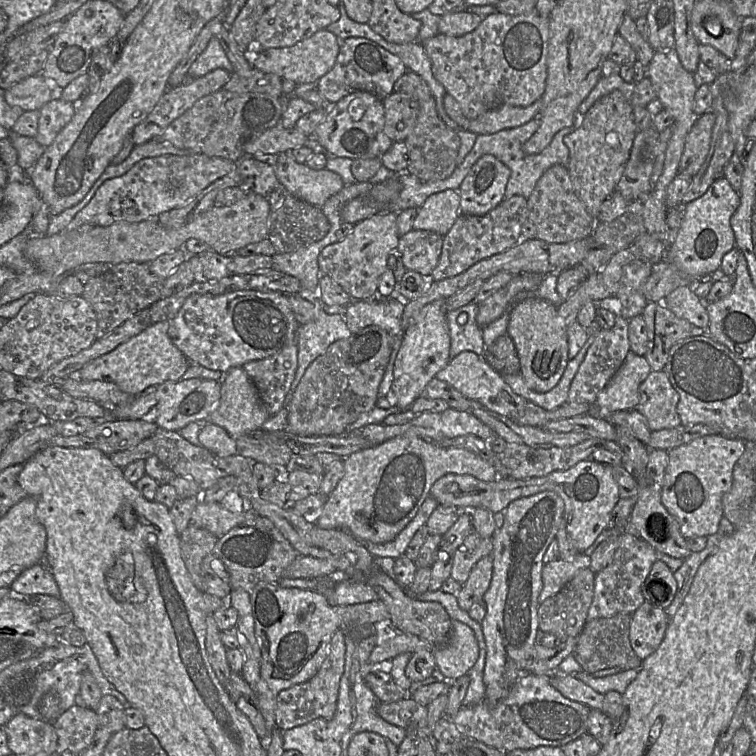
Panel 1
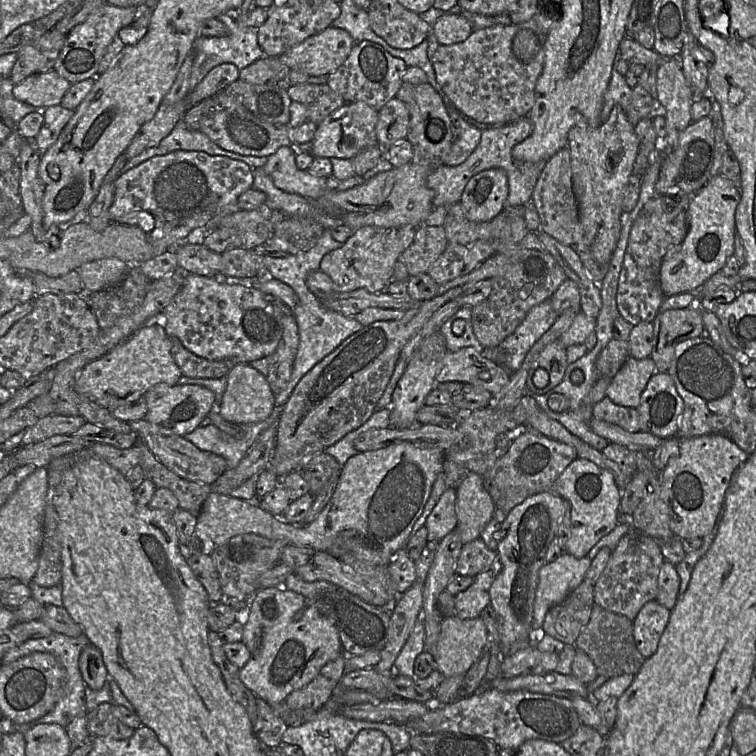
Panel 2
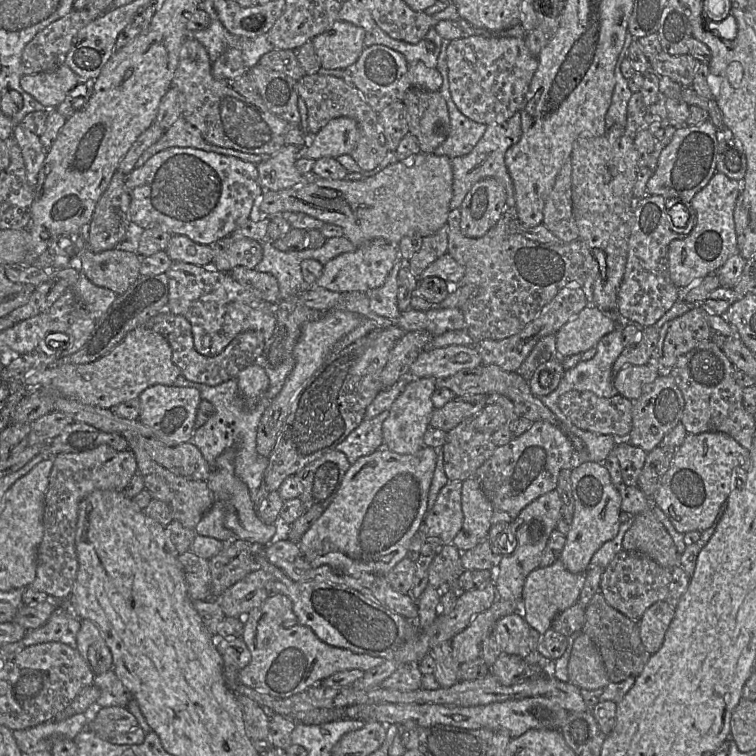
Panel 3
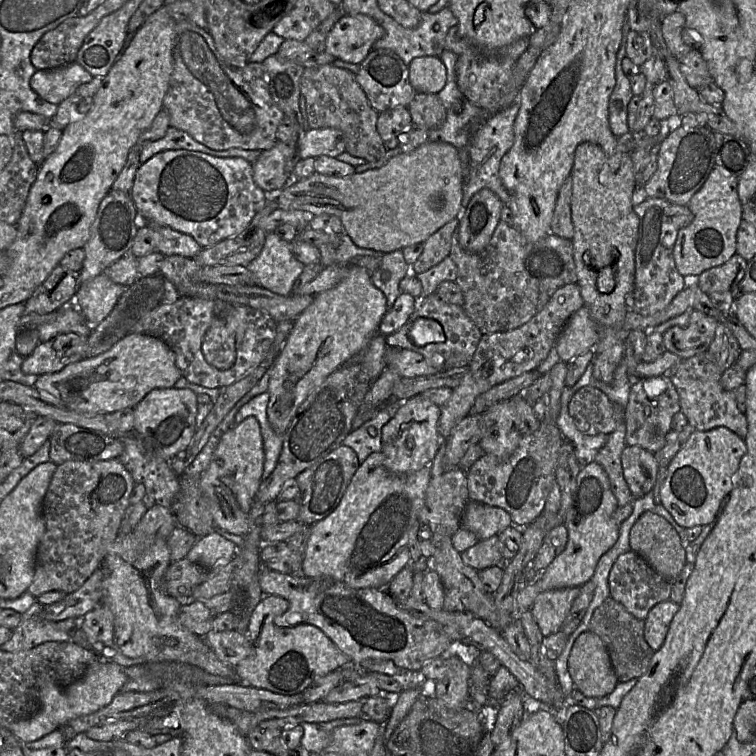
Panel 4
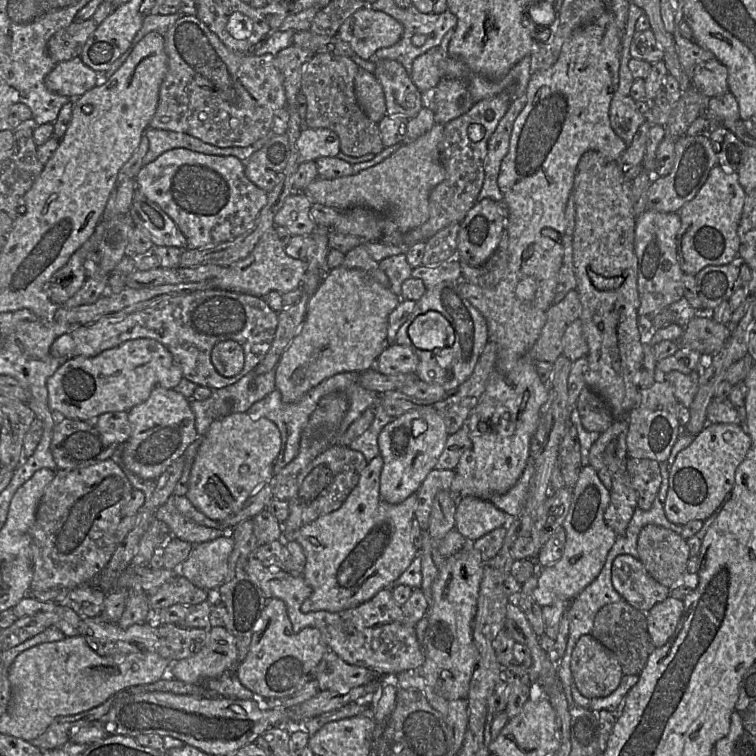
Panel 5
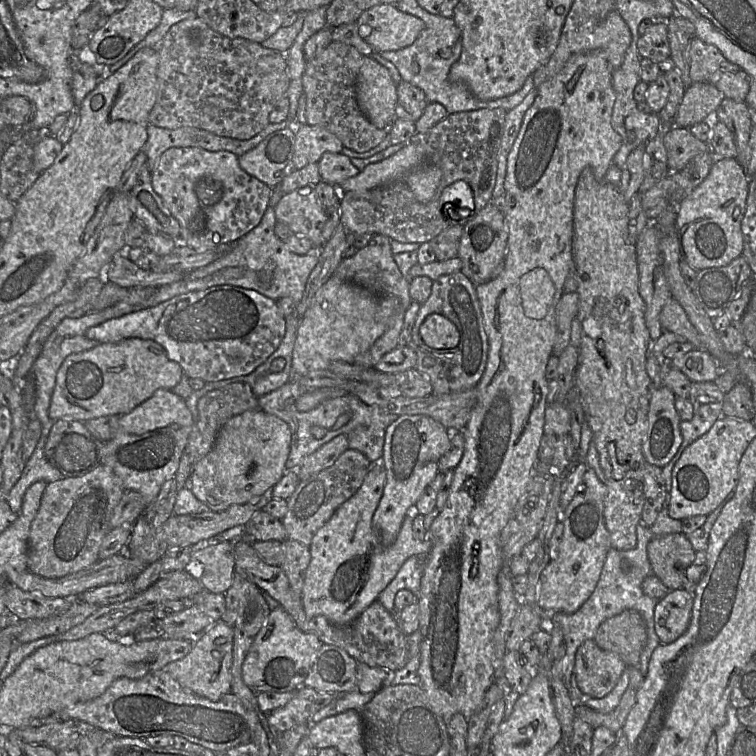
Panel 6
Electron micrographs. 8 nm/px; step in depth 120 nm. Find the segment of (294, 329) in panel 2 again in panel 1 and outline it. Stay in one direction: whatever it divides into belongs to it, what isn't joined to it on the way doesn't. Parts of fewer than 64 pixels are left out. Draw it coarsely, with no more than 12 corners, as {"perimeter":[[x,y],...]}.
{"perimeter":[[297,344],[242,366],[269,417],[283,407]]}

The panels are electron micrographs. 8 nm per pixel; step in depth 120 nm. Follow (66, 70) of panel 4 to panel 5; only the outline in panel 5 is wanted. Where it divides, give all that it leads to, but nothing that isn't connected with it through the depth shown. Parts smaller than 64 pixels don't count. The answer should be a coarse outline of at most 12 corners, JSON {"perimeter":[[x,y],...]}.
{"perimeter":[[79,57],[57,63],[45,78],[72,100],[96,86],[97,73]]}

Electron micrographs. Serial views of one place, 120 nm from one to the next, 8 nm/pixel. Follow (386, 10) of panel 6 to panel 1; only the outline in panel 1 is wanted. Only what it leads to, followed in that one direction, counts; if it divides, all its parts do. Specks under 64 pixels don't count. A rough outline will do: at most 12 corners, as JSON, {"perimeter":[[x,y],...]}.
{"perimeter":[[327,29],[293,46],[264,48],[252,67],[298,84],[335,64],[340,39]]}

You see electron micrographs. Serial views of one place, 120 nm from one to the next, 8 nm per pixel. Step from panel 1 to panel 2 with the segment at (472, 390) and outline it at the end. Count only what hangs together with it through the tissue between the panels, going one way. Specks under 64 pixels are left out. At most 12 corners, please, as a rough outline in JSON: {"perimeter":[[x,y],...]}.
{"perimeter":[[473,347],[446,351],[436,382],[460,382],[492,395],[507,369]]}

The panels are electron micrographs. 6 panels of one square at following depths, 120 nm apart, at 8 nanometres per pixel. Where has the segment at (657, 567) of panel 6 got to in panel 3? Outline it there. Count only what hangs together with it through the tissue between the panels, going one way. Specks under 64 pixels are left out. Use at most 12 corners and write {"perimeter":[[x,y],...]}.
{"perimeter":[[652,509],[635,516],[623,550],[666,569],[679,565],[673,539]]}

